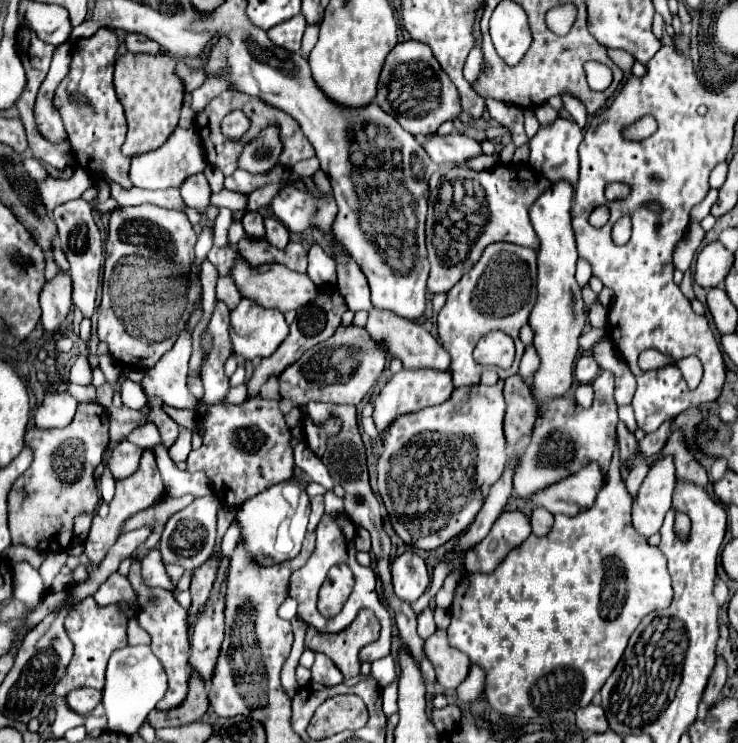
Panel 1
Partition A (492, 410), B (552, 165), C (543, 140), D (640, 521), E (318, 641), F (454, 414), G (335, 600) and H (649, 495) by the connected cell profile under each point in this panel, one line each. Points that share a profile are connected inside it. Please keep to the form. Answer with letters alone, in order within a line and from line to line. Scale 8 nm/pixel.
A F
B C
D H
E
G

